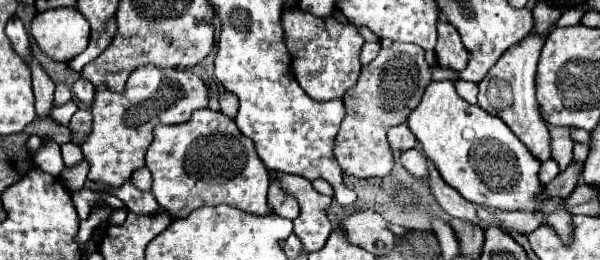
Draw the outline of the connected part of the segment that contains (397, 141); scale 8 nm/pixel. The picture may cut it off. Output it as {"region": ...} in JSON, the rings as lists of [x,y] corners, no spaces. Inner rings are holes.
{"region":[[[407,123],[391,127],[391,129],[387,131],[387,139],[389,139],[391,149],[395,149],[395,151],[407,151],[407,149],[417,147],[417,139],[415,139],[415,135],[411,133],[411,129],[407,127]]]}

